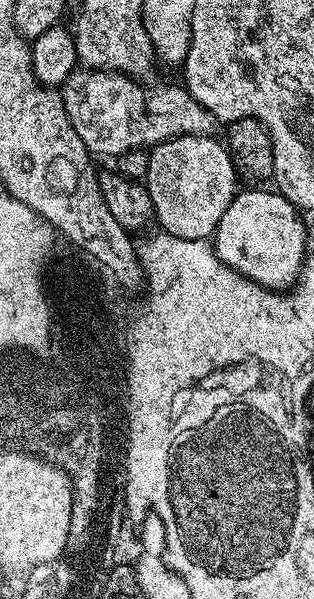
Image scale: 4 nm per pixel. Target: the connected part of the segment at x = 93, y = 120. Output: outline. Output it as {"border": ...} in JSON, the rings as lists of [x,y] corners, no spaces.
{"border":[[[78,67],[64,84],[60,85],[59,91],[61,100],[67,110],[67,118],[71,118],[71,126],[75,126],[75,134],[83,138],[83,146],[94,157],[110,156],[116,158],[122,156],[127,150],[132,148],[152,149],[154,144],[161,144],[169,140],[172,136],[212,136],[218,135],[217,131],[222,131],[222,121],[211,114],[183,86],[177,88],[173,84],[157,84],[154,88],[145,89],[140,79],[128,76],[124,72],[101,71],[98,68]]]}

